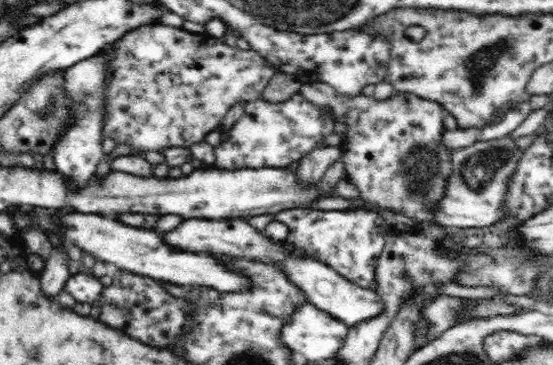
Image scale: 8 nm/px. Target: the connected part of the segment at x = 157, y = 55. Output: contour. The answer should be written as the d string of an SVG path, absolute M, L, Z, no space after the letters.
M145 24L123 34L113 45L106 53L112 75L103 93L103 139L110 137L115 145L127 143L136 150L129 155L146 151L161 153L166 147L189 148L193 143L203 141L210 131L221 128L227 111L235 104L261 99L269 81L279 73L273 64L252 48L243 51L206 32L192 33L183 27Z

